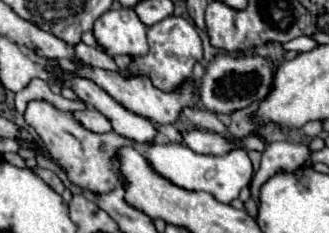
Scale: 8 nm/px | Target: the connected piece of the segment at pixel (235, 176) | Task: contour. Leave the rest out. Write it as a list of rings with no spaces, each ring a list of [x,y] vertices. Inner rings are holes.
[[[152,142],[146,148],[146,158],[150,160],[152,168],[166,176],[170,182],[186,188],[186,190],[204,190],[212,194],[218,202],[232,202],[238,198],[238,192],[250,184],[252,180],[252,162],[244,148],[234,148],[222,156],[202,156],[196,152],[190,152],[184,144],[172,144],[172,142]]]

